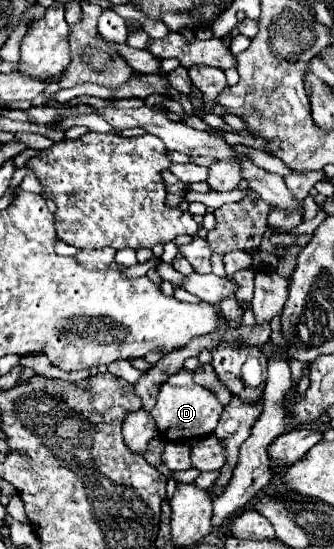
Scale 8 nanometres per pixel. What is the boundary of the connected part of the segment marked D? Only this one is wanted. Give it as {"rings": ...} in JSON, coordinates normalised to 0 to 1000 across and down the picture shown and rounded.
{"rings":[[[539,674],[527,681],[503,685],[503,692],[479,703],[479,710],[467,718],[467,740],[449,754],[467,765],[467,776],[485,791],[485,798],[557,801],[557,798],[599,798],[599,794],[635,791],[665,747],[671,747],[671,740],[647,729],[647,721],[575,692],[569,674]]]}

